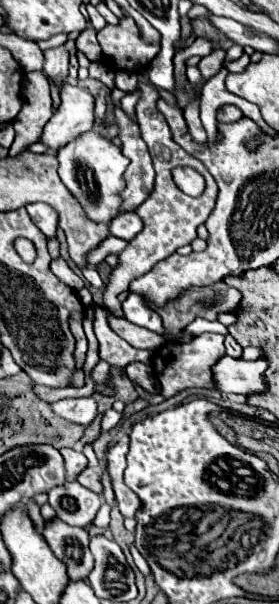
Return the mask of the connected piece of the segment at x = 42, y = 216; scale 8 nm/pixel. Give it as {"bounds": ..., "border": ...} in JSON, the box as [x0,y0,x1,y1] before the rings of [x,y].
{"bounds":[26,203,58,239],"border":[[[30,203],[26,207],[30,219],[34,221],[34,225],[46,235],[46,239],[54,239],[56,237],[56,229],[58,229],[58,213],[46,205],[46,203]]]}

